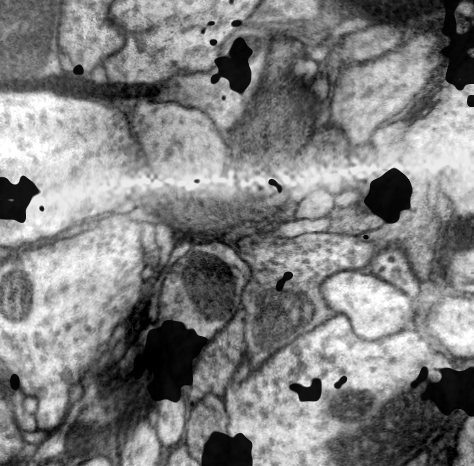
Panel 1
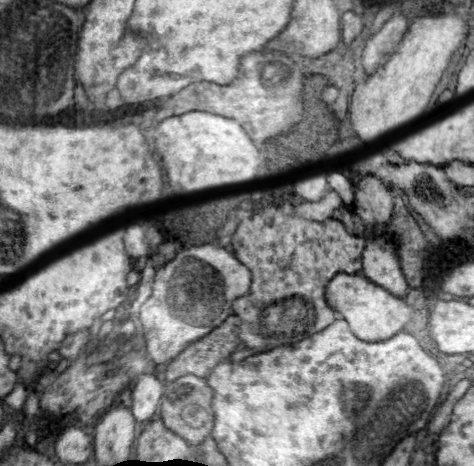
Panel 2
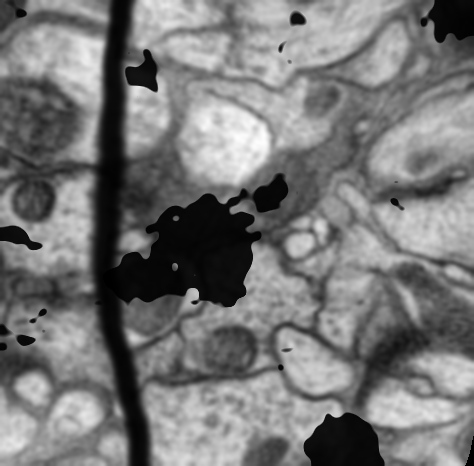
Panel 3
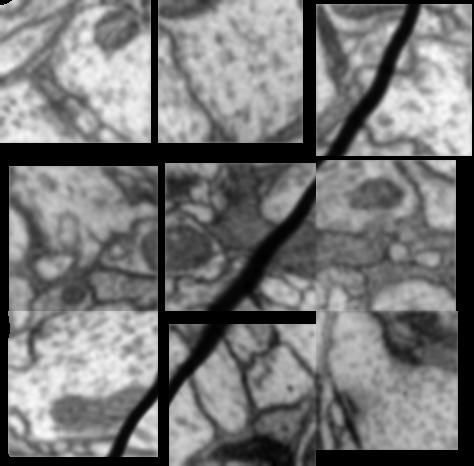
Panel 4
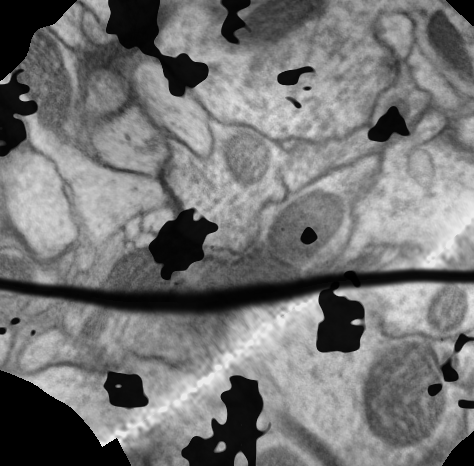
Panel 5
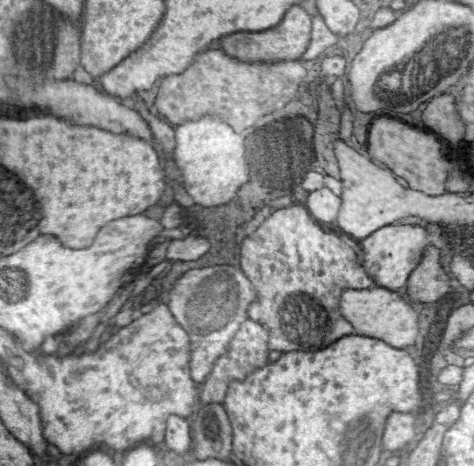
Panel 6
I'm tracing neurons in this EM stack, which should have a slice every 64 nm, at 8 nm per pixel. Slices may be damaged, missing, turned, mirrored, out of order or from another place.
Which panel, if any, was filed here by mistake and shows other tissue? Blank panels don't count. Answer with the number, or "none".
none

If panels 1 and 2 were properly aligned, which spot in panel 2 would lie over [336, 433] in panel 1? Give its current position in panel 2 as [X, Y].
[339, 417]

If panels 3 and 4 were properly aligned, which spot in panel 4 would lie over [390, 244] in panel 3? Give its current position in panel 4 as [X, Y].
[326, 344]

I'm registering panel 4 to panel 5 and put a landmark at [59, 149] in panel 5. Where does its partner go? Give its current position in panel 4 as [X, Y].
[316, 375]

